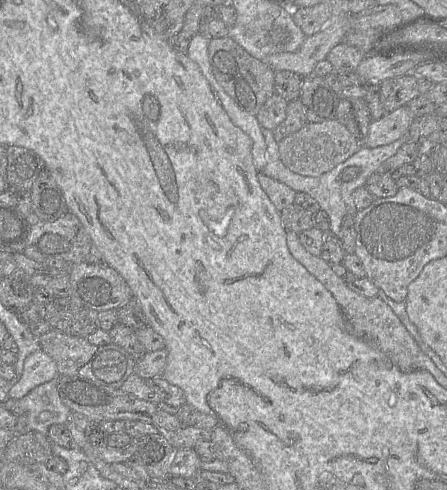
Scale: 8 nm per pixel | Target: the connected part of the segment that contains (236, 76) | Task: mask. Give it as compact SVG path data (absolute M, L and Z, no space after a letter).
M230 37L211 38L208 58L214 78L222 89L246 112L256 116L274 91L274 72L263 61L252 57Z

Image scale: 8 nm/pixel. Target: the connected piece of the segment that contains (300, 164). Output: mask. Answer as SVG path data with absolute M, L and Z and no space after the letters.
M338 120L307 122L300 130L278 142L279 156L292 172L302 176L320 176L344 162L361 147L359 141Z

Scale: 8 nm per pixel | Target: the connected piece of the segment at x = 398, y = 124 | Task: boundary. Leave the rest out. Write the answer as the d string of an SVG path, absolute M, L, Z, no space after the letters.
M407 105L385 113L380 119L371 121L365 145L375 148L398 140L407 134L413 120L413 114Z

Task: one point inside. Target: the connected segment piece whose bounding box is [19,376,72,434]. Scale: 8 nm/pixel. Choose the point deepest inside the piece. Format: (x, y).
(44, 397)

